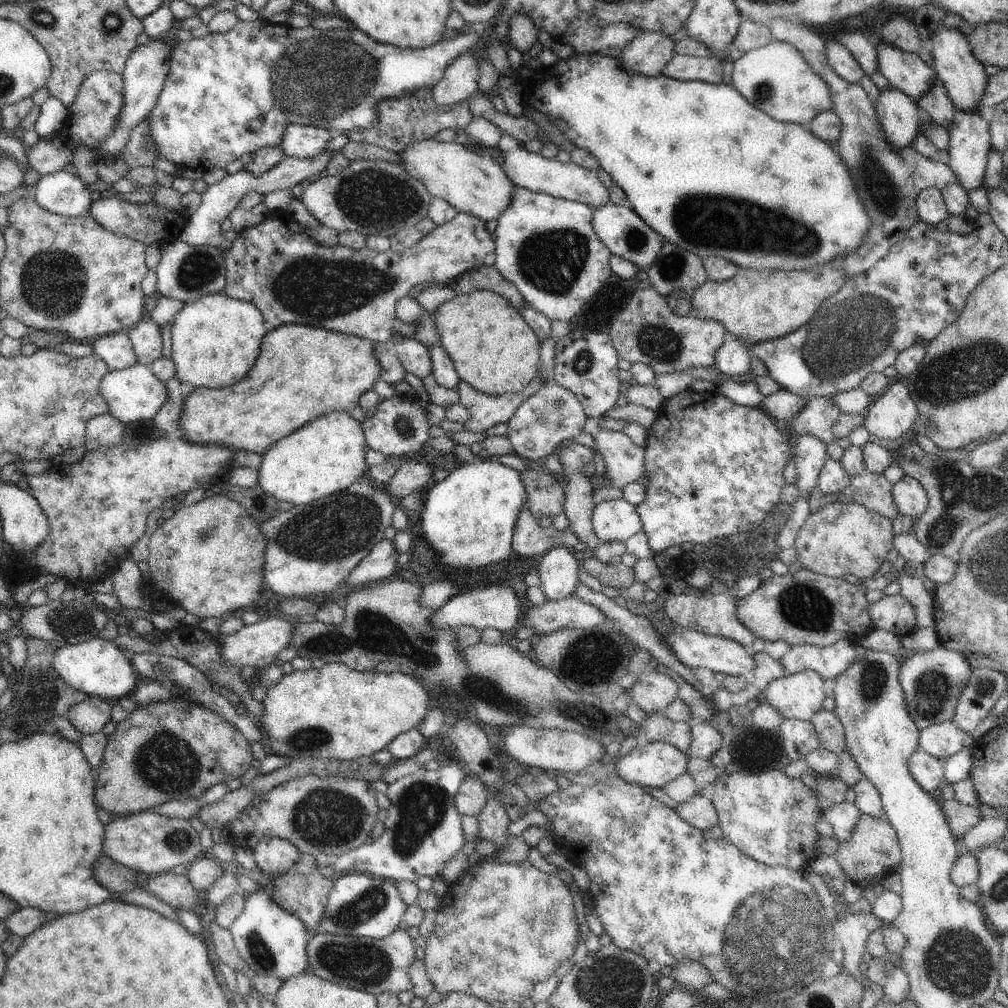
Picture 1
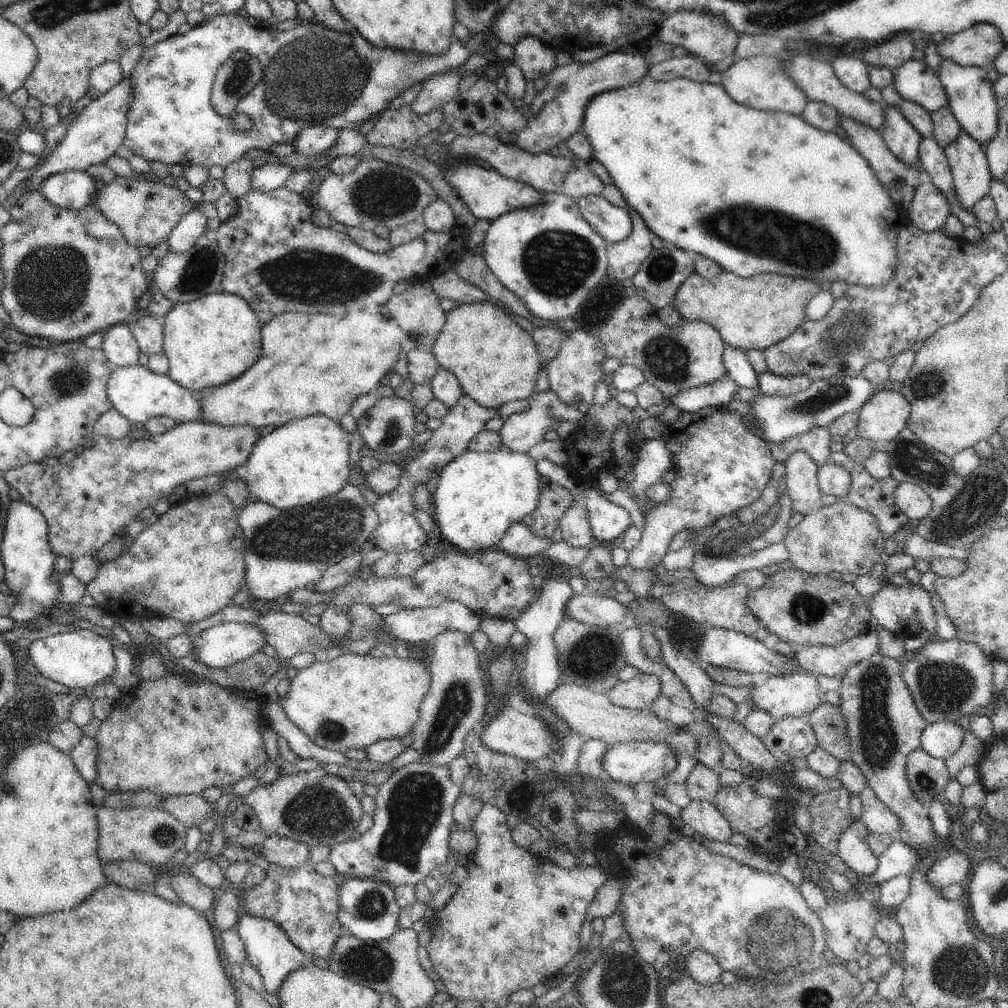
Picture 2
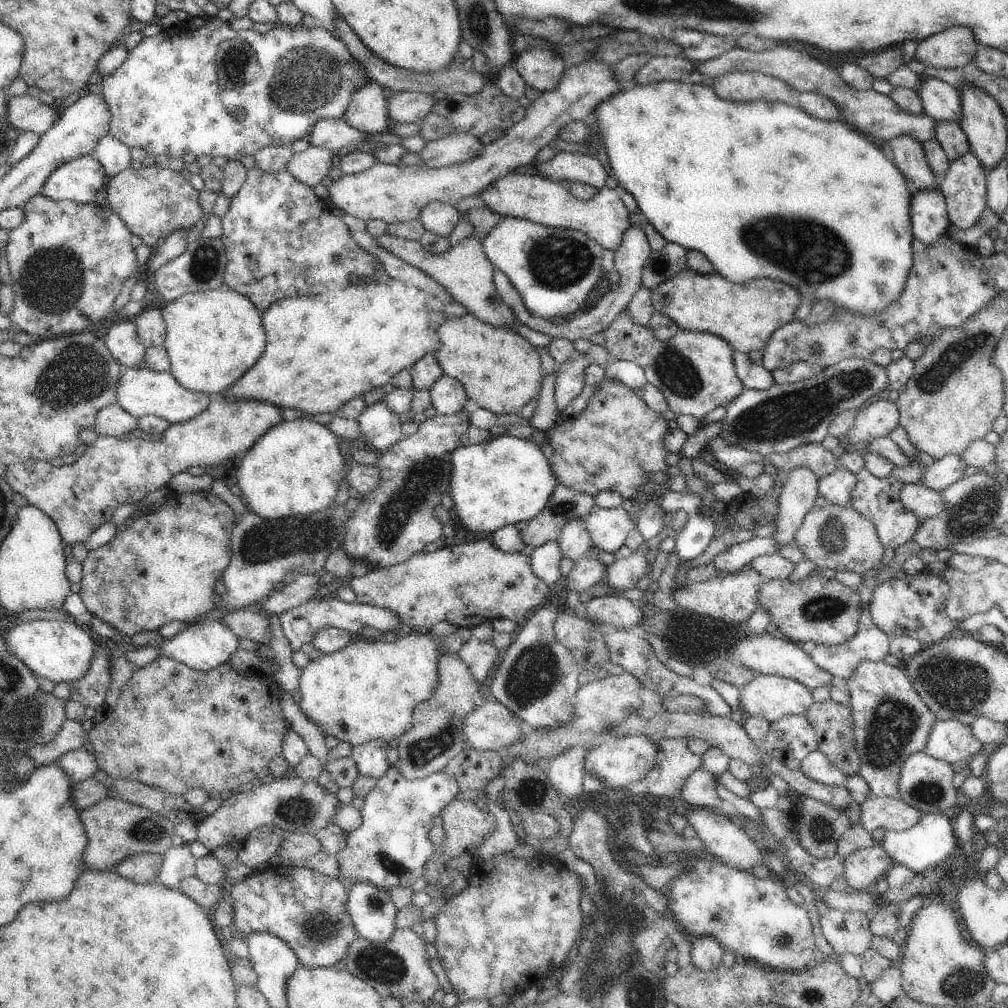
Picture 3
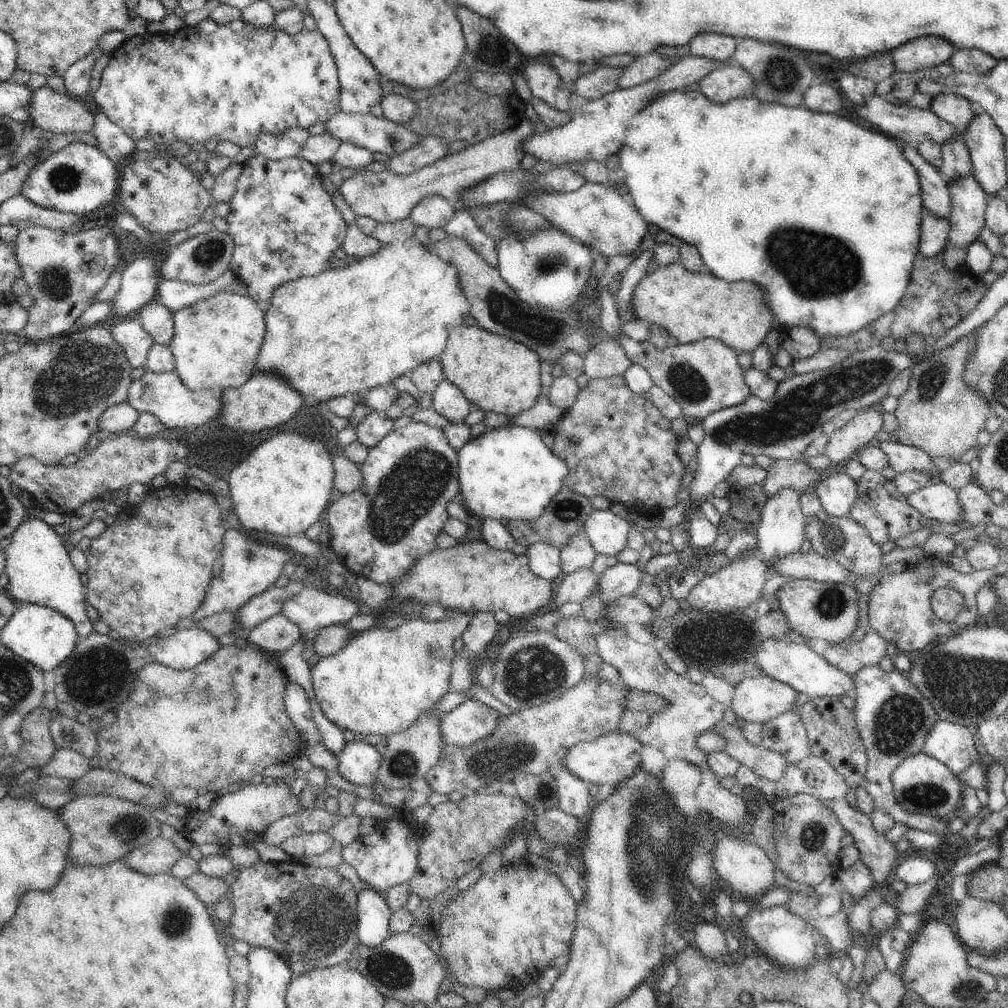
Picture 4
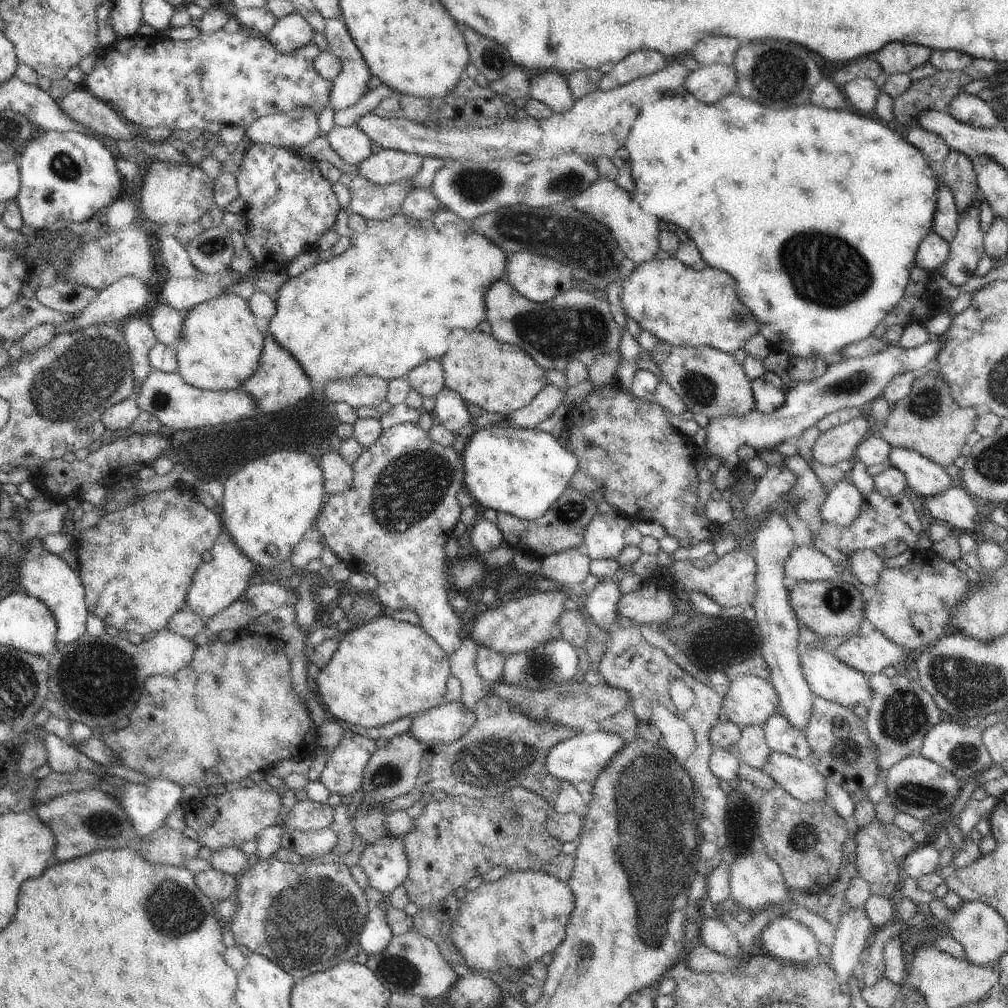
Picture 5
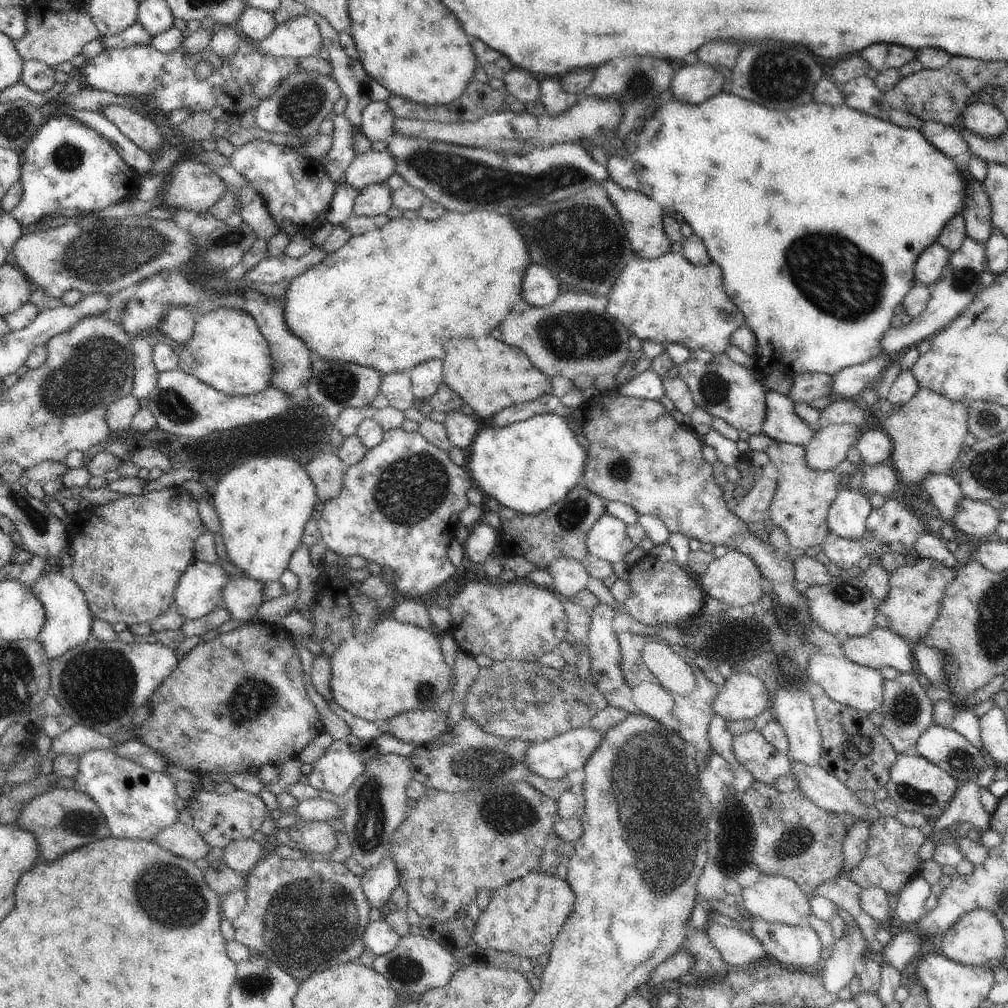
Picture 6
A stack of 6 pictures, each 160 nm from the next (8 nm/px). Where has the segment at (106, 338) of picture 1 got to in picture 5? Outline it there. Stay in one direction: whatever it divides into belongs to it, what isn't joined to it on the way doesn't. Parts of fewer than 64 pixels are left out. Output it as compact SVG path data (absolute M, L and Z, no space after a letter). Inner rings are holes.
M139 314L122 323L120 328L129 348L134 376L143 382L152 372L148 353L158 340L154 336L152 327L148 322L141 320Z

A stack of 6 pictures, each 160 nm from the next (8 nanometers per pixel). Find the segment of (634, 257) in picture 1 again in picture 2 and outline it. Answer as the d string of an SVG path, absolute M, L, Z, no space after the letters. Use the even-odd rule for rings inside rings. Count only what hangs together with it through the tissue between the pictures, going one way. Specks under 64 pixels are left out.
M590 195L577 200L580 214L586 222L598 233L603 236L608 245L619 243L626 240L632 234L633 220L627 209L614 206L606 197L600 195Z

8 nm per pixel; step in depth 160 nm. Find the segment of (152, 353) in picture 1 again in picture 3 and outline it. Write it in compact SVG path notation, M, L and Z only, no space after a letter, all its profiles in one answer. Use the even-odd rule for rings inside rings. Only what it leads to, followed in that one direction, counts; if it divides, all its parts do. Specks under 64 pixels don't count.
M162 305L147 307L132 321L136 324L136 334L146 349L165 345L166 324L162 316Z

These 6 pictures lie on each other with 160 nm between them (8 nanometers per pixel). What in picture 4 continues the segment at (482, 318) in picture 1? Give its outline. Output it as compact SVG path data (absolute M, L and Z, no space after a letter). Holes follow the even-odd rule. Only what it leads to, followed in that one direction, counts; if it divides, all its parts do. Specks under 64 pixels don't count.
M460 324L450 329L446 346L438 360L442 363L446 380L458 386L472 406L483 411L493 410L514 417L533 406L541 392L539 354L510 337L488 332L480 325Z

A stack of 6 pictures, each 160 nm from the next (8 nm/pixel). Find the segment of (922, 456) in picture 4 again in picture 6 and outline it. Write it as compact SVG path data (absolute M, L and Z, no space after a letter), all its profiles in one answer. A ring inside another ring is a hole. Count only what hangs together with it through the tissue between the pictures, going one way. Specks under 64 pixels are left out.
M951 473L944 474L928 474L920 487L924 488L930 496L932 504L940 511L939 517L946 523L950 523L956 510L961 506L962 488L956 479L956 475Z

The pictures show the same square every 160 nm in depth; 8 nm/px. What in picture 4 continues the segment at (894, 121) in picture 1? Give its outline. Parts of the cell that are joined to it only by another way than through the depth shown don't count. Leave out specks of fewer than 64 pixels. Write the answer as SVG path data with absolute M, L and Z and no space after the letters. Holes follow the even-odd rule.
M902 144L903 155L917 170L923 208L942 218L948 218L951 200L949 186L941 171L936 170L920 154L915 145Z

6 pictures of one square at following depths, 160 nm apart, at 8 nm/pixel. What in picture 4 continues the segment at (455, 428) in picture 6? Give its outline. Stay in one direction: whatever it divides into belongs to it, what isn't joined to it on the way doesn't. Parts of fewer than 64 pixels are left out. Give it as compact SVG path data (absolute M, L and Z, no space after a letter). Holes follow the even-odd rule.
M445 378L433 392L432 408L450 423L462 423L472 404L458 386Z

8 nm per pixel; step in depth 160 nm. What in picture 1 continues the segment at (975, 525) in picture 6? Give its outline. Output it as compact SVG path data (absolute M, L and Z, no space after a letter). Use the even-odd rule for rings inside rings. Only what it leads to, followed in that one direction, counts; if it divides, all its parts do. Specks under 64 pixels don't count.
M903 475L892 485L891 495L898 512L919 519L928 508L927 492L917 478Z

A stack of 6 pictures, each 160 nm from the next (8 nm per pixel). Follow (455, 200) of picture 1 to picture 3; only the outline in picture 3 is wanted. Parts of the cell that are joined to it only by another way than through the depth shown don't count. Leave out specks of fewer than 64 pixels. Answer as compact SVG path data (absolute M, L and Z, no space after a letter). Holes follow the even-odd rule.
M508 174L504 178L494 180L488 186L480 198L486 202L486 206L504 217L522 217L544 227L558 227L566 230L582 232L605 250L618 250L626 230L632 225L630 210L622 203L616 190L606 185L598 189L595 198L590 200L578 200L570 191L563 188L562 184L550 181L540 176L522 176L520 174Z

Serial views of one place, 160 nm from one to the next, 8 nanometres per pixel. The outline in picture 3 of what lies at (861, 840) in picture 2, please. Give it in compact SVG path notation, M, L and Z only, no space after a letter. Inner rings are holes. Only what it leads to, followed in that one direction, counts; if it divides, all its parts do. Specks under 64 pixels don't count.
M881 844L860 848L846 856L843 878L855 891L866 891L870 884L881 883L893 861Z

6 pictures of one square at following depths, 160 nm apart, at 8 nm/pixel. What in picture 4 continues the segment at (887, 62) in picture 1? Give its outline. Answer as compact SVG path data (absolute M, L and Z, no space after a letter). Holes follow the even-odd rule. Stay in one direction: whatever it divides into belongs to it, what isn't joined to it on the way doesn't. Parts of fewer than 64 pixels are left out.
M954 93L937 94L932 99L929 109L960 132L969 126L979 111L966 97Z

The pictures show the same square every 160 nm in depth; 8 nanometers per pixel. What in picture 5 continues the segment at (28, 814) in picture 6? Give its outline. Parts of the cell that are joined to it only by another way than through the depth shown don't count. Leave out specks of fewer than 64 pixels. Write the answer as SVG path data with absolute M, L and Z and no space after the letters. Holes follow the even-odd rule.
M97 788L63 794L46 804L40 804L35 814L55 834L58 862L66 862L96 851L135 846L138 841L134 825L131 825L119 800Z

